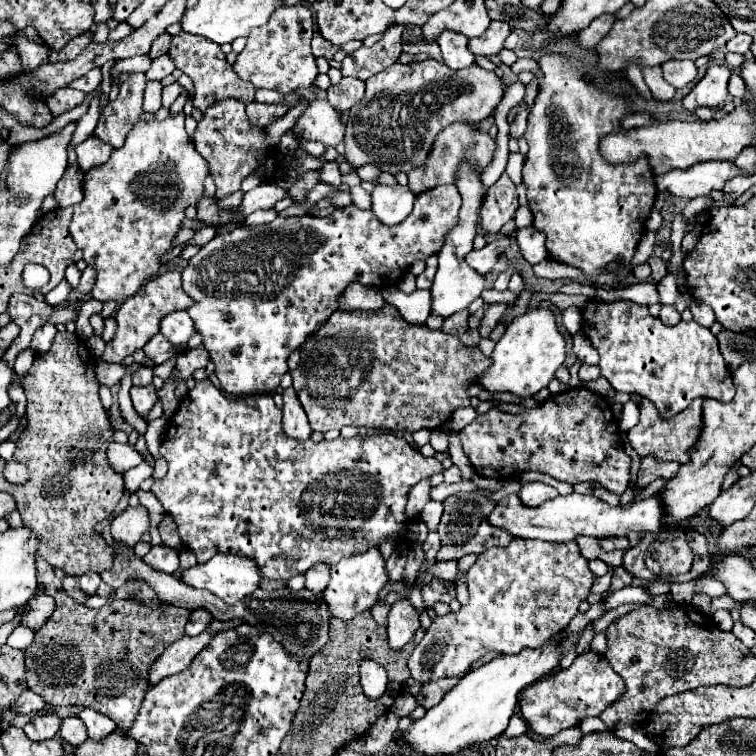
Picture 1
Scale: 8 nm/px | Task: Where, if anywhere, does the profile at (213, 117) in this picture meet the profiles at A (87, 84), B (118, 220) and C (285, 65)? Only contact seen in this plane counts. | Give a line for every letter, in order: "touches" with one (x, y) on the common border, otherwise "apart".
A: apart
B: touches (200, 154)
C: apart

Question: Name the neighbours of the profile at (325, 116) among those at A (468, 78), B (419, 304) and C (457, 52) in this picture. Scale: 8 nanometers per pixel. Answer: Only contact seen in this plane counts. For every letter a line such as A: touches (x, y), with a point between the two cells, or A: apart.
A: touches (344, 132)
B: apart
C: apart

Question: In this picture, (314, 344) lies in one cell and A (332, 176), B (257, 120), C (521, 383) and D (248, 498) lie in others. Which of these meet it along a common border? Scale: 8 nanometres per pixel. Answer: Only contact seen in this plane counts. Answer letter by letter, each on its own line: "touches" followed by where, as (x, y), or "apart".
A: apart
B: apart
C: touches (485, 370)
D: touches (383, 430)

